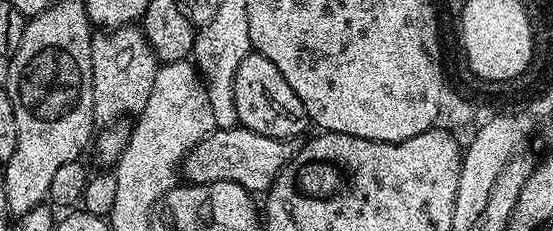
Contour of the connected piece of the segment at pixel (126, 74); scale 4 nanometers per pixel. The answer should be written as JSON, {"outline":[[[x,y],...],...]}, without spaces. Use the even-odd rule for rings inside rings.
{"outline":[[[124,25],[98,36],[92,40],[94,120],[99,126],[109,127],[142,112],[144,103],[148,103],[148,91],[152,91],[160,62],[141,28],[134,25]]]}

